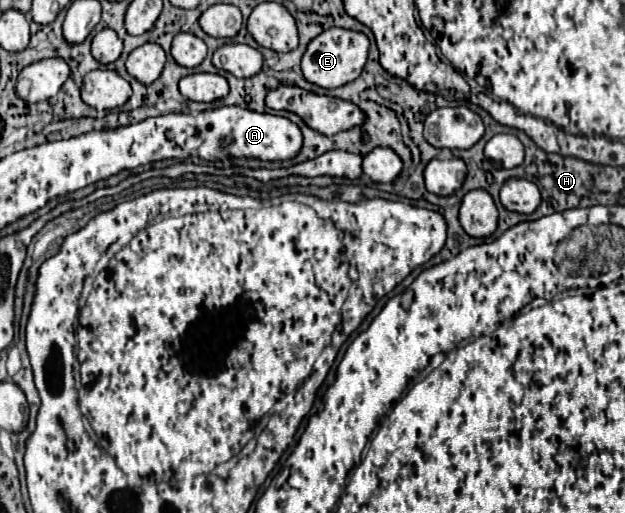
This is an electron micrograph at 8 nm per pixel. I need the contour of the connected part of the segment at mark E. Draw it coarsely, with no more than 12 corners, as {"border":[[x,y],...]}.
{"border":[[329,28],[309,42],[301,70],[337,88],[355,80],[369,38]]}

